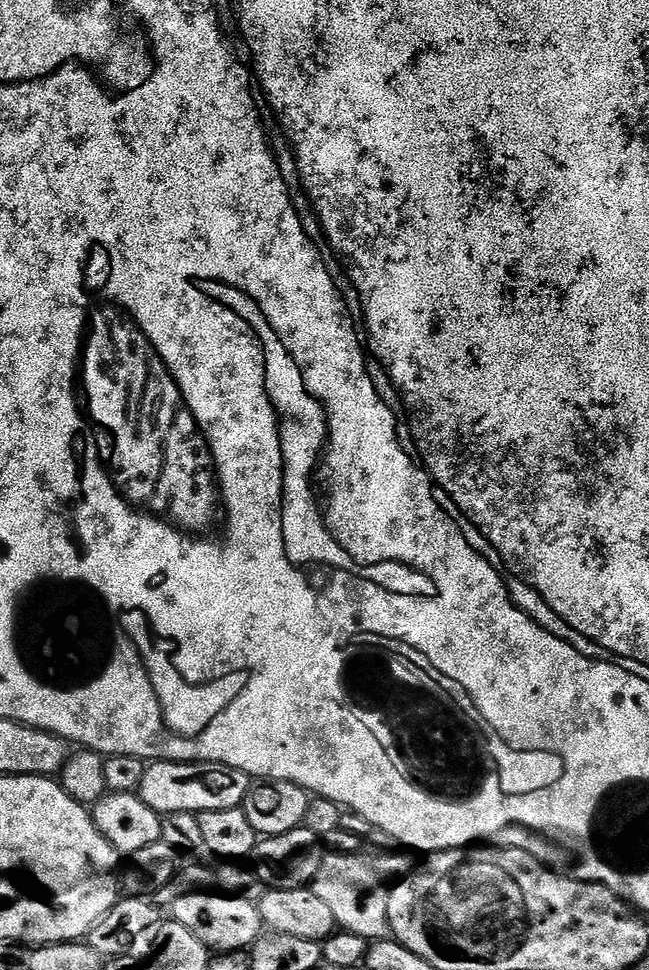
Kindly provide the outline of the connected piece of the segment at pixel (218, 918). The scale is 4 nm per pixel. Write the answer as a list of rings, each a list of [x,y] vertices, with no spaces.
[[[212,890],[178,898],[172,903],[170,916],[182,926],[186,926],[186,930],[190,930],[190,934],[194,934],[198,942],[202,942],[216,954],[251,949],[252,943],[262,934],[260,909],[253,901],[243,900],[241,896],[217,894]]]

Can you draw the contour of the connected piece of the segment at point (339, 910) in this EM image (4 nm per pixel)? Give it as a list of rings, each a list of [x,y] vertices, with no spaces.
[[[404,850],[395,854],[364,855],[325,855],[310,887],[314,894],[318,894],[320,901],[333,912],[337,925],[343,931],[358,934],[370,942],[387,940],[390,936],[388,927],[390,885],[397,878],[403,878],[413,871],[414,863],[412,864],[411,860],[413,857]]]

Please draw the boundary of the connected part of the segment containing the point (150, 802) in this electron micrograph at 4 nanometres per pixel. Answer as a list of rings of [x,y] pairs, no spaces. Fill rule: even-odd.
[[[157,760],[148,764],[138,795],[142,802],[146,802],[146,806],[150,806],[150,810],[161,814],[165,812],[199,814],[206,810],[230,810],[241,807],[253,782],[253,777],[247,776],[234,766]]]

